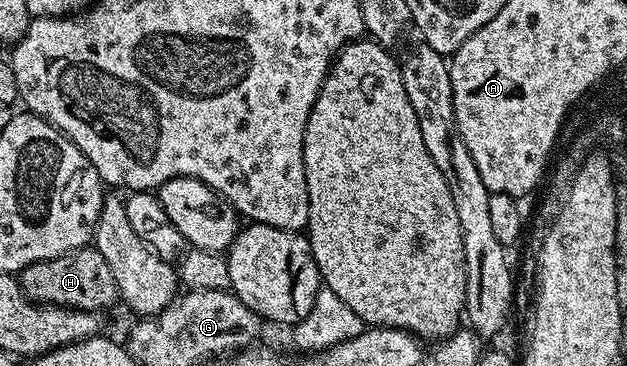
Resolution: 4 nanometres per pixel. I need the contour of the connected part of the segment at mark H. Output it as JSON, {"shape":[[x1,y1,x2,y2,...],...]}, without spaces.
{"shape":[[88,245,66,255,37,261,18,272,17,278,19,287,32,303,52,303,55,307,103,313,119,299,119,290,103,279,103,271,105,269,95,269,95,248]]}

